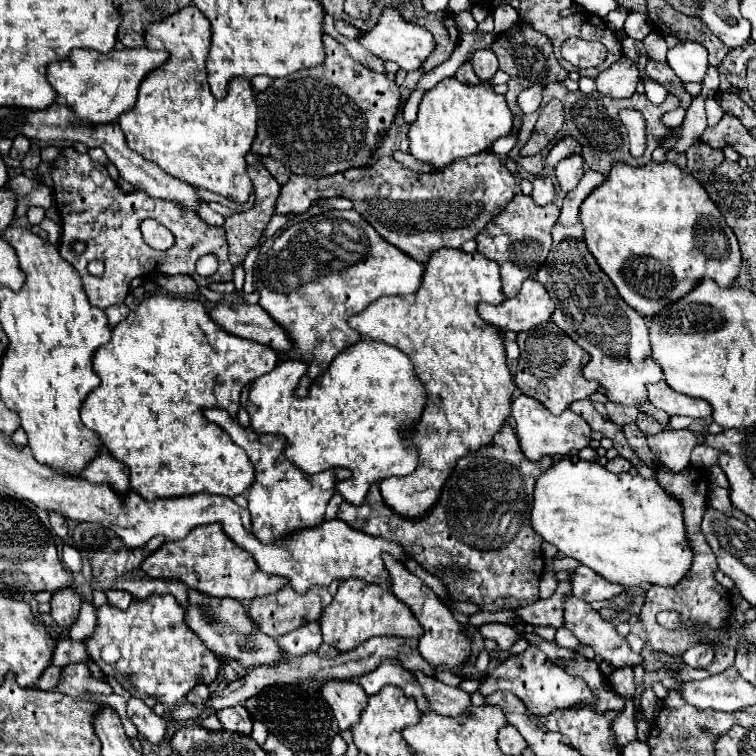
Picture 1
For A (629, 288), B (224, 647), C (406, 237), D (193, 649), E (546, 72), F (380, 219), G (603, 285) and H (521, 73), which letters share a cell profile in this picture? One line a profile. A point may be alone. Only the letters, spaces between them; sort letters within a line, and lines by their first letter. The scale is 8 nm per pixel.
A
B
C F
D
E H
G

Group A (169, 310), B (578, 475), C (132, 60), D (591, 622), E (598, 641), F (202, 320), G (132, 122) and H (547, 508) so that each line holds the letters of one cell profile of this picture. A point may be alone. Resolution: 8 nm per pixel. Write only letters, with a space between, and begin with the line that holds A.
A F
B H
C
D E
G

